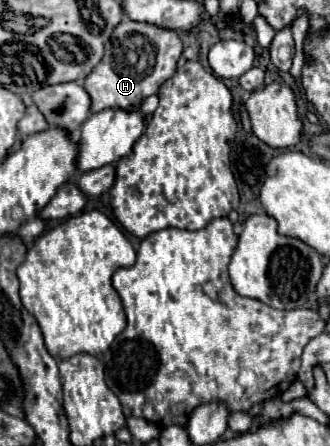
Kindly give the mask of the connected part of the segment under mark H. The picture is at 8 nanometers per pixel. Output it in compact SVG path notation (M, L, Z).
M124 17L112 39L106 43L104 59L84 81L84 87L92 97L92 111L136 109L148 95L154 95L160 85L174 75L180 55L182 41L176 31L152 27L150 23L138 23Z

